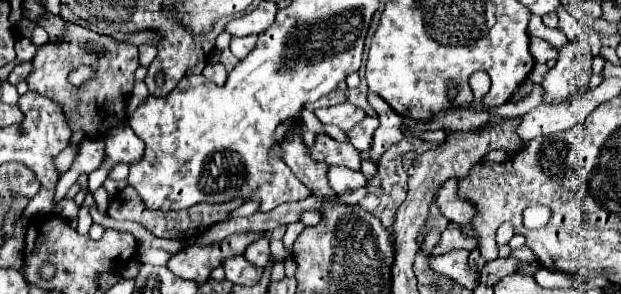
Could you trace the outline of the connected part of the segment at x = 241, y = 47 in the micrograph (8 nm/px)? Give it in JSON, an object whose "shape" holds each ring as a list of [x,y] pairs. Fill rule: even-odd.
{"shape":[[[248,35],[248,37],[232,37],[230,41],[230,51],[238,57],[244,59],[256,45],[256,35]]]}

